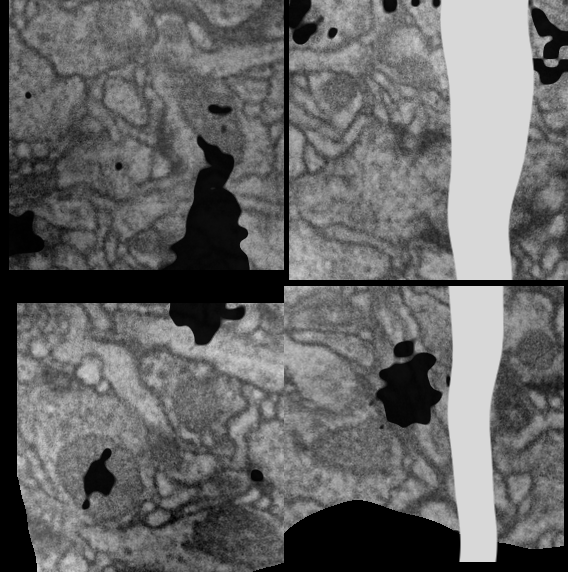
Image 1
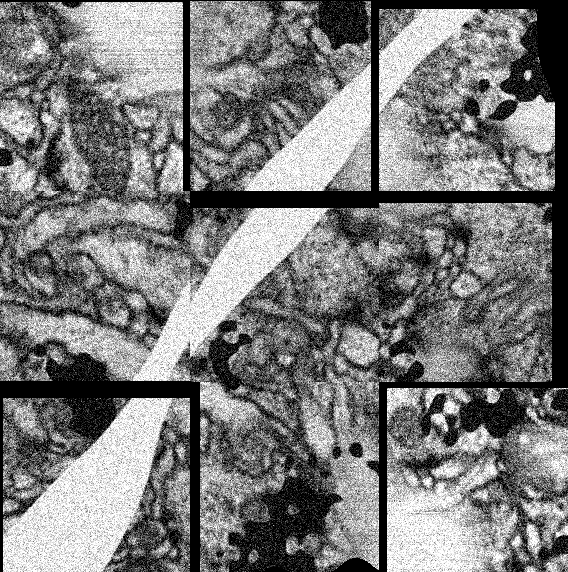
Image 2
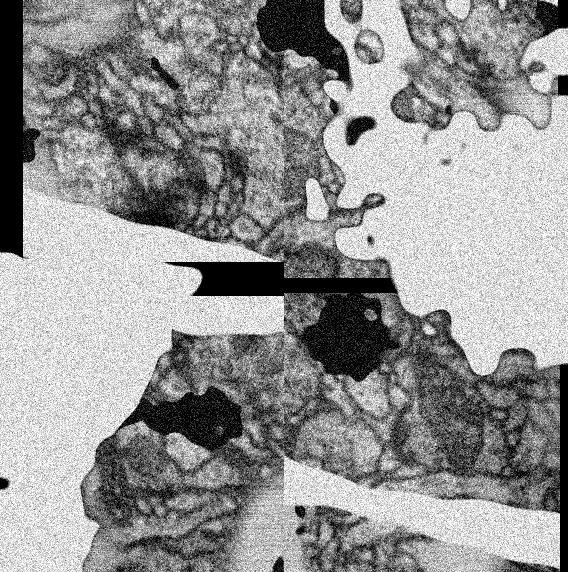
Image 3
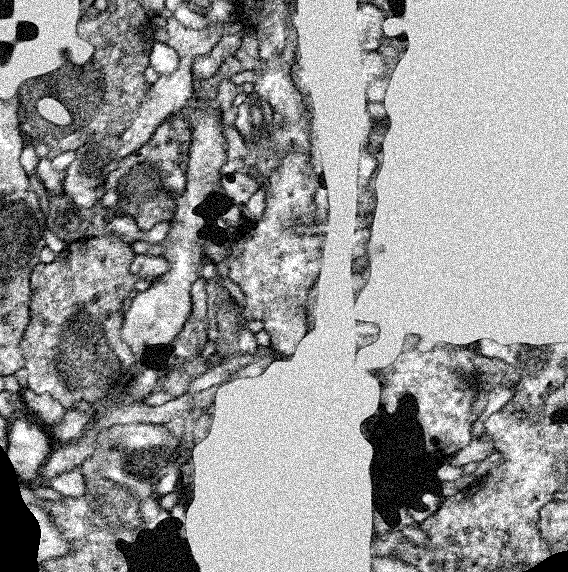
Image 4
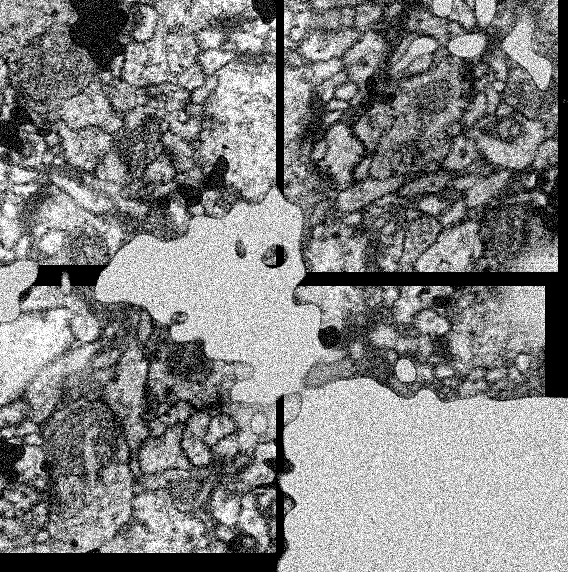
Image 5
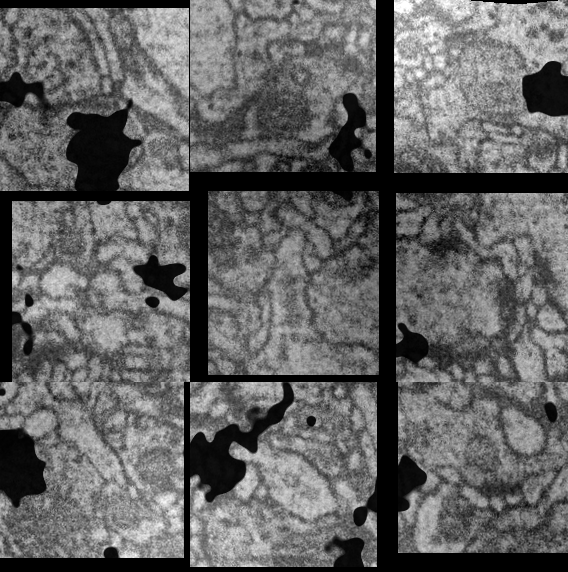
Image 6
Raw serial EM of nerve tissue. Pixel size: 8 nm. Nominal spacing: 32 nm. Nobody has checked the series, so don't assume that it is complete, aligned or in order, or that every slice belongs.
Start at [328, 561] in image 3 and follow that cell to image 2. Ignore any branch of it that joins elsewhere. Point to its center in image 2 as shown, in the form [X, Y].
[5, 265]

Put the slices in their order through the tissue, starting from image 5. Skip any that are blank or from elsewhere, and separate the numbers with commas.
5, 6, 4, 1, 2, 3

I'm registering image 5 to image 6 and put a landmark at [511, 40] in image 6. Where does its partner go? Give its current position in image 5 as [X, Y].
[21, 47]

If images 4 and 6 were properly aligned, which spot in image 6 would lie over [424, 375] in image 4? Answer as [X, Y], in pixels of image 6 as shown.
[422, 293]

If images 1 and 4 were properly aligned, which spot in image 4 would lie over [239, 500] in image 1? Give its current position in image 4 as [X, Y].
[48, 234]

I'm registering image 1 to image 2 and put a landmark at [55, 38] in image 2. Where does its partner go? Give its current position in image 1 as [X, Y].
[149, 11]

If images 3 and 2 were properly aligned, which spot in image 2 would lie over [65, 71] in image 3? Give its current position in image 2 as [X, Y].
[238, 114]

